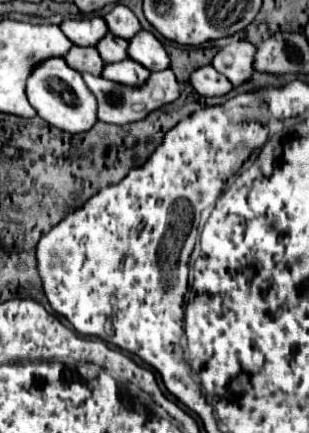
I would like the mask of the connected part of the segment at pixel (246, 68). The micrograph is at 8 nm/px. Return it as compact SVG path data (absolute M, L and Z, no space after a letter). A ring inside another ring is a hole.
M235 41L217 51L213 57L213 67L225 75L233 85L241 85L243 81L251 79L253 73L253 51L255 45L249 41Z

